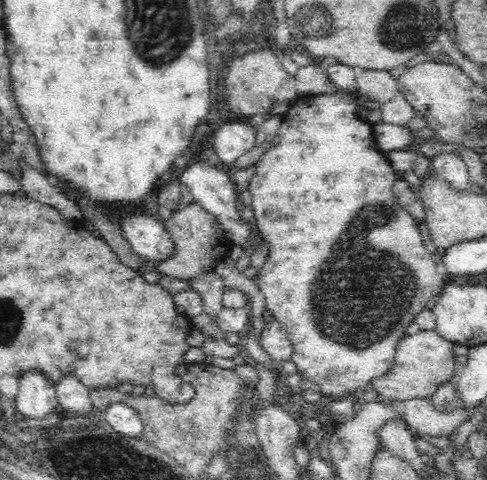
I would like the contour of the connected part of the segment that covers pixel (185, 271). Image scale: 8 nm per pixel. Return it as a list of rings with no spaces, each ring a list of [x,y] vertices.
[[[196,202],[182,205],[162,223],[175,244],[174,254],[155,262],[158,271],[163,275],[189,281],[207,270],[215,271],[216,264],[229,255],[233,246],[233,242],[225,235],[218,219],[202,209]]]

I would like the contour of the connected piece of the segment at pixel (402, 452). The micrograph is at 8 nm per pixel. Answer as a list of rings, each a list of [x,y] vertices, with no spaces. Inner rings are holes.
[[[390,419],[378,430],[377,435],[381,448],[394,456],[406,458],[414,456],[418,451],[413,433],[406,430],[403,422]]]

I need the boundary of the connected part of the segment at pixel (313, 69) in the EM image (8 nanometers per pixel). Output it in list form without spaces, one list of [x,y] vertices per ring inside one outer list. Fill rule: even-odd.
[[[313,62],[299,67],[295,74],[295,83],[298,95],[301,97],[342,91],[330,81],[324,66],[318,66]]]

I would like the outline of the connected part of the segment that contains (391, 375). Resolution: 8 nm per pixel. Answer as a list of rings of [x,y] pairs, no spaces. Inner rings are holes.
[[[421,330],[417,334],[404,335],[396,345],[395,359],[390,370],[371,380],[379,399],[401,402],[413,398],[432,399],[439,384],[444,381],[456,384],[459,368],[454,364],[456,355],[452,346],[452,341],[442,338],[435,330]]]

